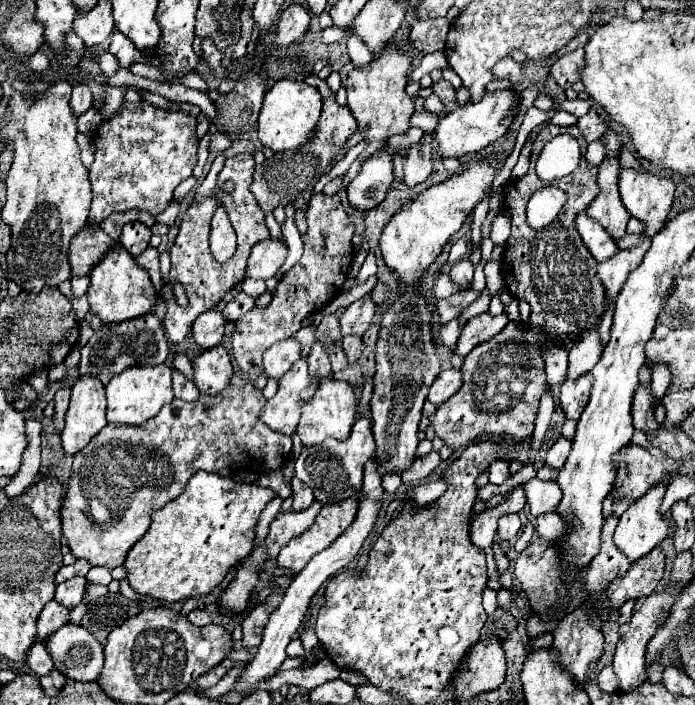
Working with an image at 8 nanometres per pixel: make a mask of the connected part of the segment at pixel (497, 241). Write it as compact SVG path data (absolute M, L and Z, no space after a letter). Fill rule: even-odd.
M503 212L497 214L493 218L493 224L491 224L490 238L495 245L505 245L511 230L511 222L508 216L505 216Z

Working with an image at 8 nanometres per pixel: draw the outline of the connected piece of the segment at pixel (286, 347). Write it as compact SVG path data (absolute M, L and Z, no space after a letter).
M293 336L287 340L279 340L263 354L263 374L279 380L299 356L301 356L301 344Z

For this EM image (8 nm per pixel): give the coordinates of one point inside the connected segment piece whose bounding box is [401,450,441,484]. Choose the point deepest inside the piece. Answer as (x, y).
(424, 465)

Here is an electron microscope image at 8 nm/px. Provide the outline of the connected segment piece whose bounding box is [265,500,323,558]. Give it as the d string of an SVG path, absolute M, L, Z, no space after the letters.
M315 500L309 508L305 510L299 510L299 512L293 512L293 510L287 510L287 512L281 512L273 522L271 522L271 528L269 528L269 536L265 540L265 546L269 548L269 558L277 558L279 550L289 544L291 538L299 536L301 532L305 532L317 518L319 510L323 508L323 504L319 500Z

